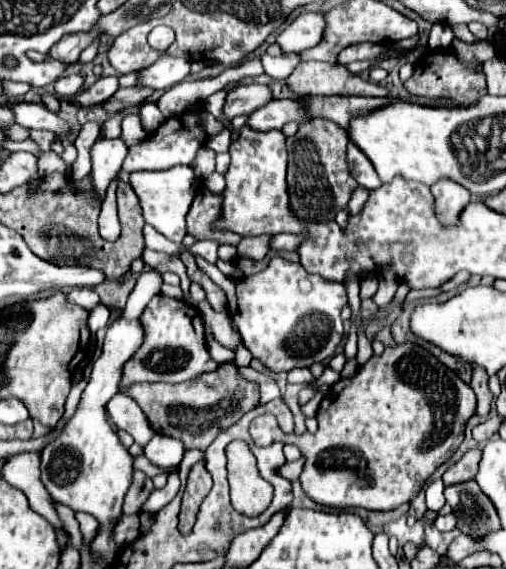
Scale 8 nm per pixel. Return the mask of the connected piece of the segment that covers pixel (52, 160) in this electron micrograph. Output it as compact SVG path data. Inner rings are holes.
M45 152L39 158L39 176L49 176L51 172L63 172L63 174L71 174L71 166L65 164L59 154L55 152Z

